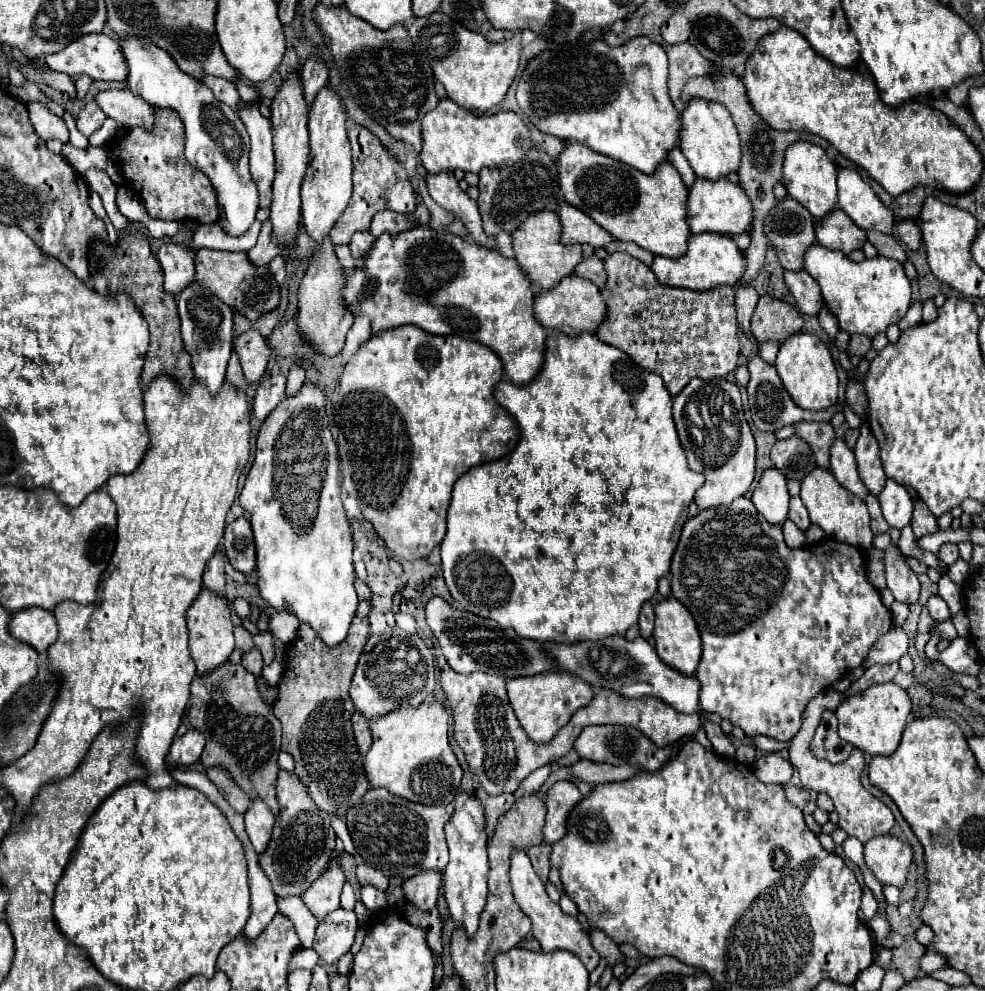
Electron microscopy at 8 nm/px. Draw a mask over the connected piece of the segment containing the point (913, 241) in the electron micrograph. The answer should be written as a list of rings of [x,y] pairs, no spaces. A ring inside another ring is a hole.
[[[903,220],[903,222],[895,222],[893,226],[893,234],[903,240],[907,246],[917,248],[921,242],[921,232],[917,228],[917,224],[913,220]]]

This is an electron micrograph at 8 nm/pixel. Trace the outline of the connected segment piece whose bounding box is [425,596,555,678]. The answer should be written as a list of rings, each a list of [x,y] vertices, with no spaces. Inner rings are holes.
[[[433,596],[427,602],[425,620],[437,644],[441,646],[447,664],[459,674],[485,672],[503,678],[519,678],[519,676],[533,676],[533,674],[555,670],[555,664],[545,656],[543,646],[539,642],[521,638],[515,634],[513,628],[501,628],[497,622],[489,618],[481,618],[471,612],[457,610],[441,596]]]

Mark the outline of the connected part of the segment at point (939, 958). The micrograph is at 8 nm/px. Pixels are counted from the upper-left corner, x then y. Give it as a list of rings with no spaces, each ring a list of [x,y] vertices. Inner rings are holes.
[[[927,950],[925,956],[921,958],[921,970],[927,974],[931,974],[935,970],[945,970],[945,968],[949,968],[949,960],[945,954],[941,954],[937,950]]]

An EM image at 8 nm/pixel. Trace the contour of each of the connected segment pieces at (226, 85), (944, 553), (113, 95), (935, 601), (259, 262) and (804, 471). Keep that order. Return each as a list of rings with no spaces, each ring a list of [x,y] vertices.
[[[203,76],[201,82],[203,82],[207,88],[211,88],[211,92],[215,94],[215,98],[217,98],[219,102],[223,102],[223,104],[227,104],[227,106],[235,108],[235,106],[241,102],[239,92],[237,92],[237,86],[235,86],[233,82],[225,80],[225,78],[217,78],[217,76]]]
[[[943,544],[937,552],[937,558],[945,564],[945,566],[951,566],[957,558],[959,558],[959,552],[957,552],[957,544]]]
[[[125,88],[97,92],[93,100],[99,104],[103,114],[115,120],[121,128],[129,128],[129,126],[151,128],[153,126],[153,108],[143,98],[129,94],[129,90]]]
[[[931,596],[927,602],[927,608],[929,608],[929,614],[933,620],[947,620],[951,616],[947,602],[939,596]]]
[[[263,222],[257,244],[251,250],[247,250],[247,258],[255,268],[261,268],[261,266],[267,266],[275,256],[277,256],[277,246],[269,242],[269,224]]]
[[[797,436],[787,440],[777,440],[771,450],[771,460],[777,470],[785,474],[785,478],[801,480],[815,468],[815,458],[809,444]]]

